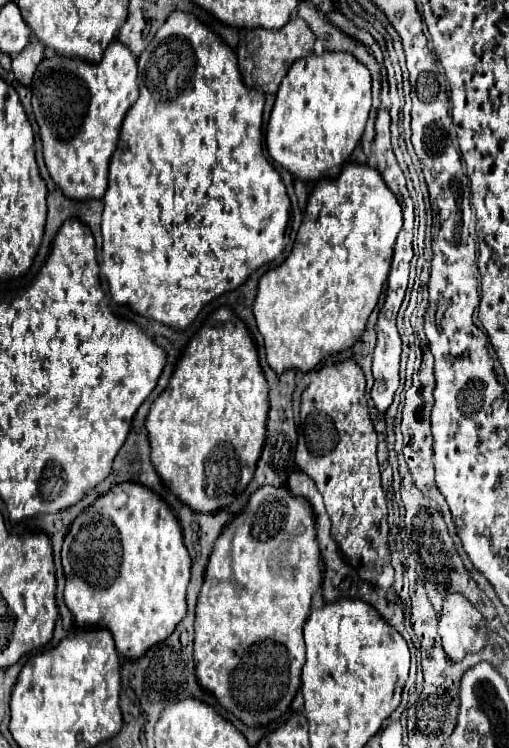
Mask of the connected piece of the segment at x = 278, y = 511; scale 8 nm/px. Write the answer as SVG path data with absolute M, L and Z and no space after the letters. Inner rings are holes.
M262 486L262 488L254 490L246 510L232 518L232 522L224 528L224 532L220 534L220 538L214 544L214 550L212 550L208 566L206 566L204 584L202 584L202 590L198 594L196 620L194 620L196 678L204 688L208 688L216 696L216 700L218 700L218 704L222 708L232 712L246 726L254 726L254 728L256 726L266 726L266 724L278 720L290 708L290 704L292 704L292 700L294 700L294 696L296 696L296 692L300 688L300 672L302 672L302 666L304 666L302 626L304 626L304 622L306 622L306 618L310 614L312 596L320 588L320 584L322 584L322 566L320 566L320 548L318 548L318 542L316 542L316 518L312 514L312 508L308 506L308 502L304 502L304 498L290 496L290 492L284 486L280 486L280 488Z

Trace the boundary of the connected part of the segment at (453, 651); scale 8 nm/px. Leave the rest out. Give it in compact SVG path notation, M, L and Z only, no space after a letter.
M450 594L442 606L440 636L446 656L460 662L466 654L480 652L486 646L484 616L462 594Z

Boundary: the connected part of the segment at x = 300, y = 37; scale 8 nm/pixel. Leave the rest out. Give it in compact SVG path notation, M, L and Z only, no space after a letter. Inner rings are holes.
M292 18L286 26L282 26L278 30L264 30L264 28L246 30L240 38L238 48L236 48L238 66L240 66L240 74L242 74L244 84L250 88L274 94L280 86L280 80L288 72L290 64L294 60L300 60L300 58L312 54L314 40L316 38L314 38L312 30L308 28L308 24L302 18Z

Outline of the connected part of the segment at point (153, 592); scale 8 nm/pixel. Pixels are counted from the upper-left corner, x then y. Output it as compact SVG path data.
M124 482L120 486L114 486L108 494L100 496L92 506L88 506L82 512L82 516L78 518L78 522L80 524L70 526L70 530L64 538L64 546L62 546L62 566L64 566L64 574L66 574L66 588L64 588L66 606L74 614L74 620L80 628L106 628L106 630L110 630L114 636L114 642L116 642L116 650L122 656L136 660L142 654L146 654L146 650L152 648L154 644L164 642L174 632L178 622L186 616L186 586L190 582L190 556L184 546L180 524L178 524L174 512L168 508L168 504L160 496L156 496L152 490L148 490L146 486L140 486L136 482Z

